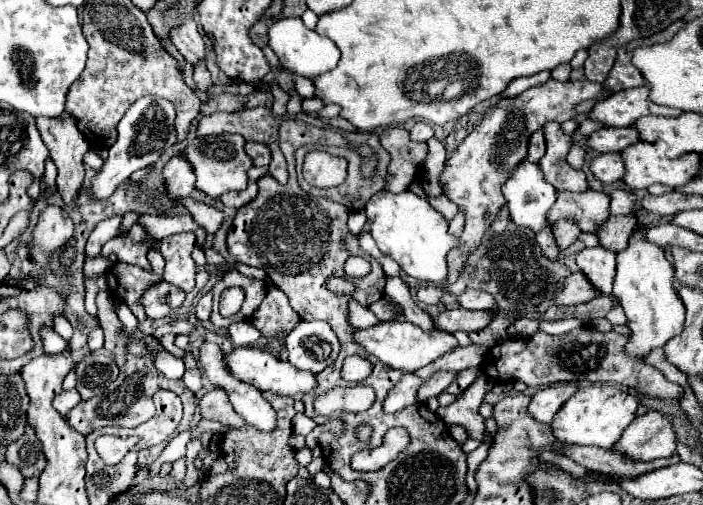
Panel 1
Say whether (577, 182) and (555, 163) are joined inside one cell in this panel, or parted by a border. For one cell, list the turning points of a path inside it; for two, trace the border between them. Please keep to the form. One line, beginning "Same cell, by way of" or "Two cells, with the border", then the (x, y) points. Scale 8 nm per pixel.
Same cell, by way of (564, 176)

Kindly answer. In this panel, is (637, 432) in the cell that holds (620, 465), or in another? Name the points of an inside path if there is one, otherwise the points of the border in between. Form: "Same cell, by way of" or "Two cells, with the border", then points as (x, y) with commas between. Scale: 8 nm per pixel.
Two cells, with the border (613, 449), (614, 452), (636, 462), (649, 462), (658, 458), (669, 458), (677, 455)

